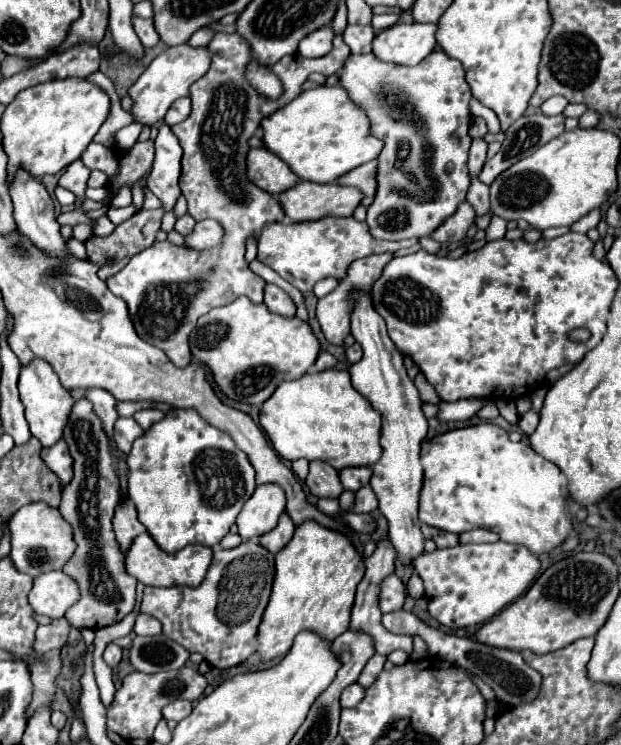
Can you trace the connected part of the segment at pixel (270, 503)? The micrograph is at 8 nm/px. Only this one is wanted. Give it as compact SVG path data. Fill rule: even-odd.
M277 484L257 486L255 494L247 500L237 518L239 536L243 540L251 540L259 538L261 534L267 534L277 526L283 510L285 510L285 494L283 490L279 490Z

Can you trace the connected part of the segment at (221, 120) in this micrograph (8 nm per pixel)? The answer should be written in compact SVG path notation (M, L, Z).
M215 34L211 38L207 46L211 66L207 74L191 86L193 112L185 122L171 126L183 146L179 186L189 202L189 214L197 222L205 218L219 220L225 230L223 242L203 252L185 250L169 240L153 242L147 250L133 256L121 272L107 278L109 290L127 302L137 334L145 342L161 348L175 366L187 366L191 362L187 338L199 316L207 314L211 308L225 306L239 296L247 296L253 304L263 302L267 282L249 270L249 264L243 258L245 238L249 234L259 234L269 222L285 222L287 216L279 200L255 186L245 174L249 138L261 126L263 118L271 116L273 110L287 106L287 102L301 94L301 86L309 74L321 72L331 76L343 68L343 62L351 54L341 34L337 34L333 50L321 58L311 60L301 58L299 54L281 58L273 66L273 72L279 74L285 92L283 98L271 102L261 98L243 76L245 66L251 60L251 50L247 48L247 42L239 34Z

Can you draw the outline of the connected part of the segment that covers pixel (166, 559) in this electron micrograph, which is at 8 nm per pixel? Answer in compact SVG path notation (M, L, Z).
M143 532L133 540L133 544L129 546L129 550L125 554L125 570L127 570L127 574L131 574L139 582L143 582L145 586L163 584L165 588L167 586L193 586L195 588L201 584L201 580L211 564L211 558L213 558L211 548L199 546L199 544L185 546L183 550L179 550L175 554L167 554L153 542L153 538L147 532Z

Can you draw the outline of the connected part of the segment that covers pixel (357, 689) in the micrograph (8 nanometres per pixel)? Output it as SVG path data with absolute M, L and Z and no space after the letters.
M351 684L341 694L341 706L343 708L353 708L353 706L359 704L359 700L363 700L363 696L365 696L365 688L359 686L359 684Z

